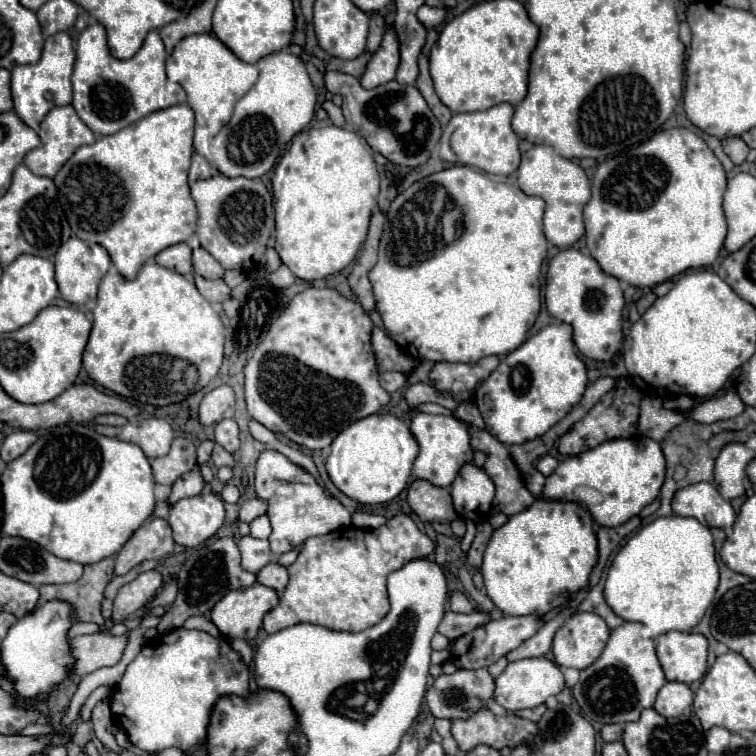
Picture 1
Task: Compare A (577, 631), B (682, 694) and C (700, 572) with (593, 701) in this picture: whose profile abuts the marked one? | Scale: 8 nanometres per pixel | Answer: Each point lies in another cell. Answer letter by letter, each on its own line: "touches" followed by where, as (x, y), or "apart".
A: touches (600, 653)
B: touches (658, 693)
C: touches (643, 627)

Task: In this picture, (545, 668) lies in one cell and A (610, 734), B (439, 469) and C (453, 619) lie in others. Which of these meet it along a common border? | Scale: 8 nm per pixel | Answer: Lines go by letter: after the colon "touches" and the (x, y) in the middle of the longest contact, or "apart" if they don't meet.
A: apart
B: apart
C: apart

